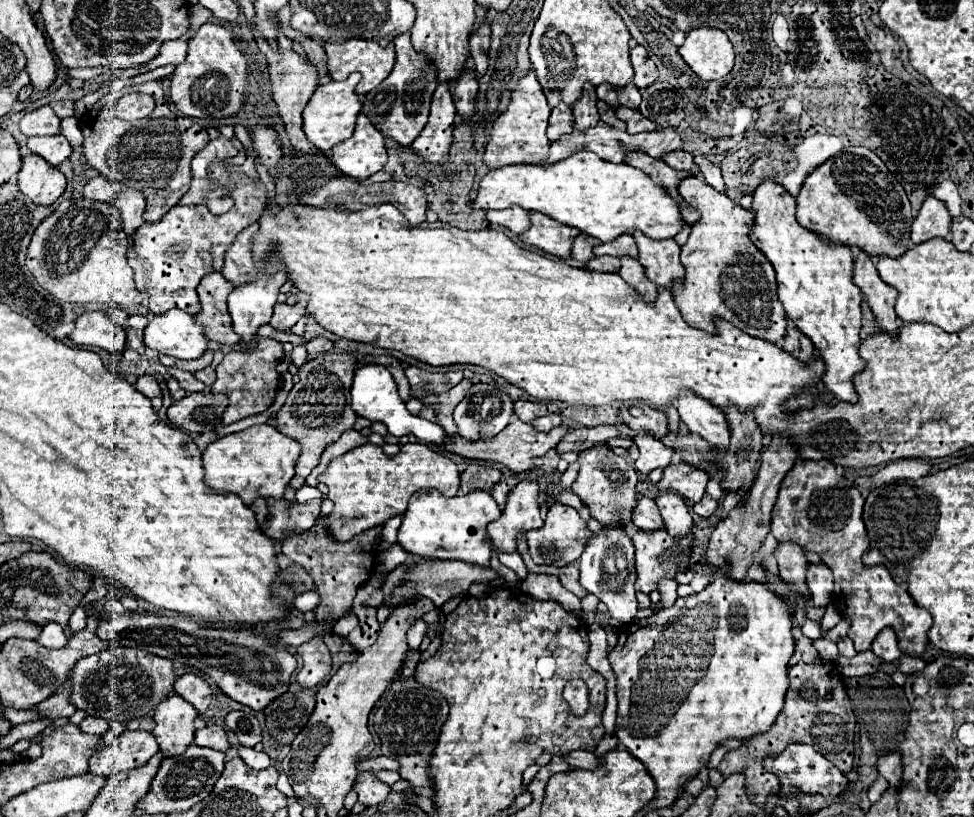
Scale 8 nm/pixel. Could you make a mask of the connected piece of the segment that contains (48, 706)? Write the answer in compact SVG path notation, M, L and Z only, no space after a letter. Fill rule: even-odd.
M63 690L63 692L57 692L53 696L49 696L47 700L39 702L35 706L35 710L39 712L41 718L49 718L49 720L55 720L55 718L69 718L73 712L75 712L75 706L69 702L69 690Z

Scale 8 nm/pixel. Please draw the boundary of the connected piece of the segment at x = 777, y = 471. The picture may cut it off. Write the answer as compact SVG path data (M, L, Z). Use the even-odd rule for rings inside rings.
M773 438L773 442L767 444L767 450L761 456L761 466L759 466L759 472L757 472L757 480L753 484L753 490L747 496L749 500L745 500L743 506L739 504L737 508L733 508L729 512L727 520L723 520L715 528L715 532L711 534L709 548L705 552L705 564L713 566L719 576L733 578L735 582L745 580L747 570L755 560L755 554L761 548L763 538L769 534L771 510L773 510L773 504L777 500L779 484L785 478L785 474L795 466L795 462L797 462L797 448L789 446L789 442L785 442L785 438Z

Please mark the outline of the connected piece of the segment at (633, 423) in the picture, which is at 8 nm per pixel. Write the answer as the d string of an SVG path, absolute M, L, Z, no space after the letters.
M621 406L619 414L617 414L617 420L619 420L619 424L625 424L635 432L643 430L645 434L651 434L655 438L663 438L669 432L667 414L661 412L661 410L653 410L653 408L645 408L645 420L637 420L629 414L627 406Z

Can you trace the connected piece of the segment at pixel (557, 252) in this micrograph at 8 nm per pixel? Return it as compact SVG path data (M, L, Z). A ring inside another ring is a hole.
M531 212L531 228L519 236L521 242L541 248L547 254L569 258L573 240L581 232L577 228L565 226L541 212Z

